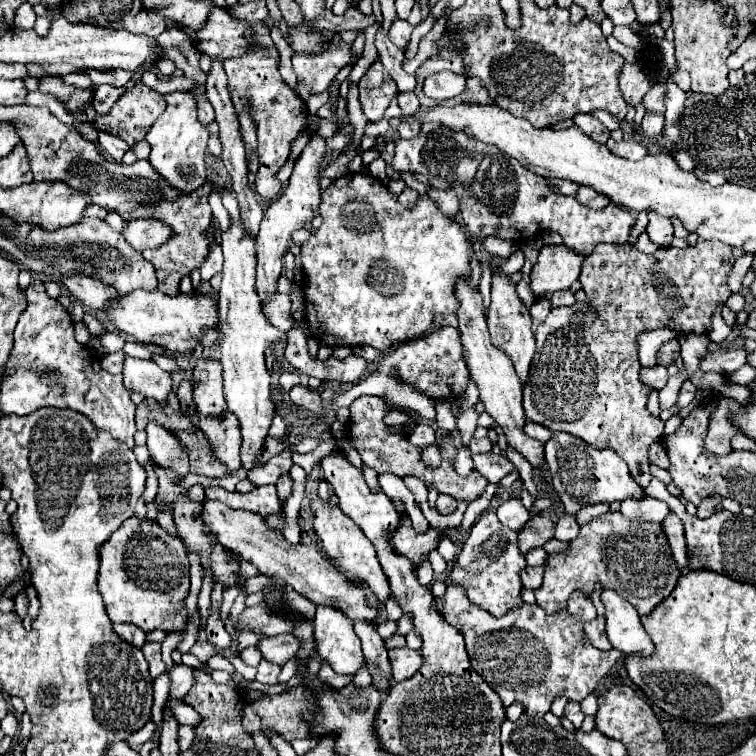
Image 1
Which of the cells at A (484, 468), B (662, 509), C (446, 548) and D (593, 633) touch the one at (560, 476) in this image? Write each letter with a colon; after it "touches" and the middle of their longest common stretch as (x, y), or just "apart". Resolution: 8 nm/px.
A: apart
B: touches (632, 498)
C: apart
D: apart

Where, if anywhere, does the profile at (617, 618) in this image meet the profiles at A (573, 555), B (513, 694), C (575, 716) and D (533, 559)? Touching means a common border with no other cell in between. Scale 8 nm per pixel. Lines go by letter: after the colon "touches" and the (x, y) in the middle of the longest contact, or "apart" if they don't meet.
A: touches (624, 599)
B: touches (619, 650)
C: apart
D: apart

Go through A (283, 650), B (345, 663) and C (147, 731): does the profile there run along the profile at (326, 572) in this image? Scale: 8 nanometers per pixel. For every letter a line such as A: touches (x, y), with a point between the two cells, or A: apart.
A: apart
B: touches (338, 609)
C: apart

